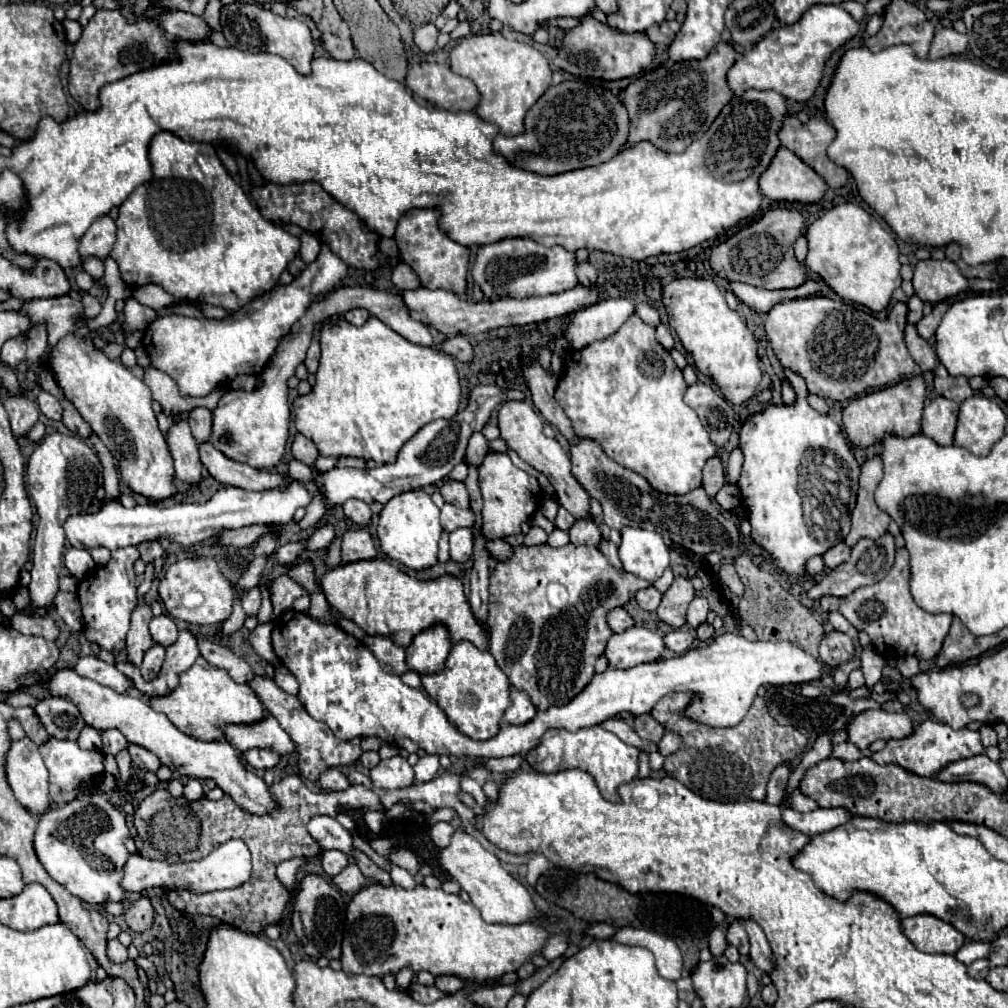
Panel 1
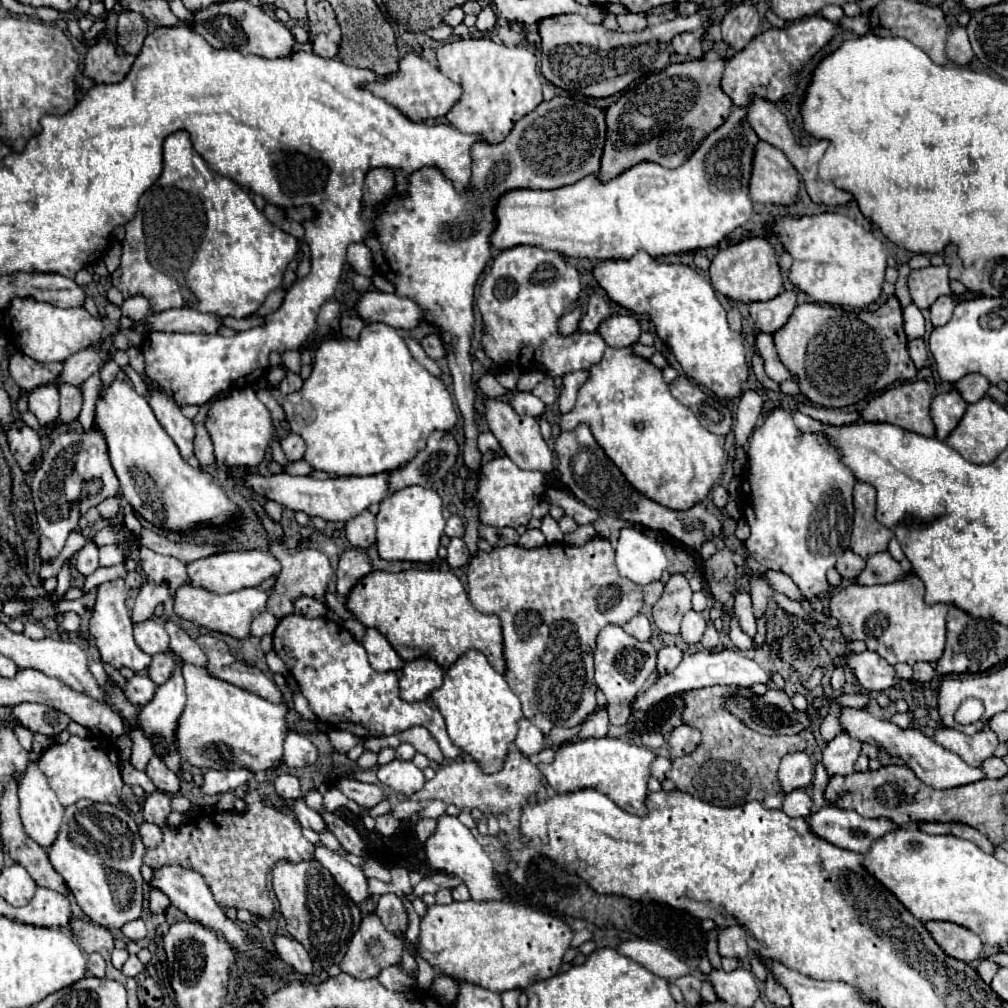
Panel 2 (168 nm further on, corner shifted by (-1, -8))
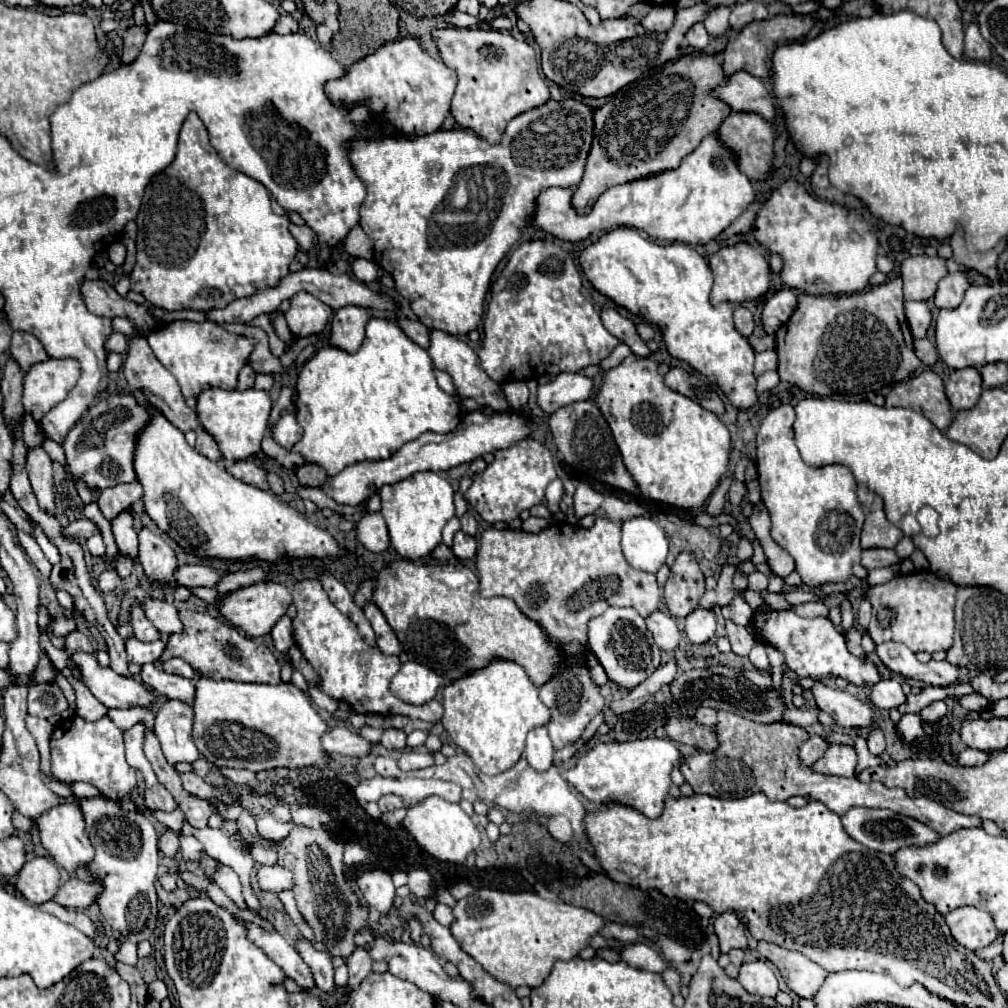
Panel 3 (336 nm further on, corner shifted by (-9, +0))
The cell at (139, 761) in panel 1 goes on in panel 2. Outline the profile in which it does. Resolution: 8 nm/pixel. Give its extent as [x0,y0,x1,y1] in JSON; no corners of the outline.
[147,756,179,794]

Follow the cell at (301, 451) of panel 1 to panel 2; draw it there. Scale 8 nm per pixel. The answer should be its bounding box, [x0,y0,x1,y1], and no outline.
[281,432,305,462]

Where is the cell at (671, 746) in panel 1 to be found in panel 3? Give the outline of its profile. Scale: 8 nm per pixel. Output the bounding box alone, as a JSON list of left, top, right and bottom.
[693,708,717,728]

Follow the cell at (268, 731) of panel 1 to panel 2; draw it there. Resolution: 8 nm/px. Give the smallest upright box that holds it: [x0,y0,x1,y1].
[283,732,321,768]

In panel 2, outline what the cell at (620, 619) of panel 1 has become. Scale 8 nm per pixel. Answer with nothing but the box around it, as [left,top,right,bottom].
[625,614,653,640]

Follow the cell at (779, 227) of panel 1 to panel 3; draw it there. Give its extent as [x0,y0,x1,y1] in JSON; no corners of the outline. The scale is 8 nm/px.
[709,242,771,302]

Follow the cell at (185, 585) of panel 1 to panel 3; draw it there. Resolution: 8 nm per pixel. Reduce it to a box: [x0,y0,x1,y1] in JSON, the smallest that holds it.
[215,582,293,638]

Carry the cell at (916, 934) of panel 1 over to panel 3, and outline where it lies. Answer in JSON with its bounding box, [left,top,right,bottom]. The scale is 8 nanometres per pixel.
[945,906,999,952]

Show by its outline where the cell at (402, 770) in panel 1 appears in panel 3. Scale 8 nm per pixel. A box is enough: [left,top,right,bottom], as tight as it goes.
[399,750,433,772]

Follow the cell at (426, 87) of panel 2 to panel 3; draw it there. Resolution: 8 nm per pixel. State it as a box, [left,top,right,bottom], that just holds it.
[325,36,457,136]

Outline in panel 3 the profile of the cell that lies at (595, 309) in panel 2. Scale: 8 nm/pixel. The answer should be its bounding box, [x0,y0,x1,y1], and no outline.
[601,308,649,356]

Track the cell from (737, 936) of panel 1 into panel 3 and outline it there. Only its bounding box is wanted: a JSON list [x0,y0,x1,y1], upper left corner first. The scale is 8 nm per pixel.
[715,912,747,952]

